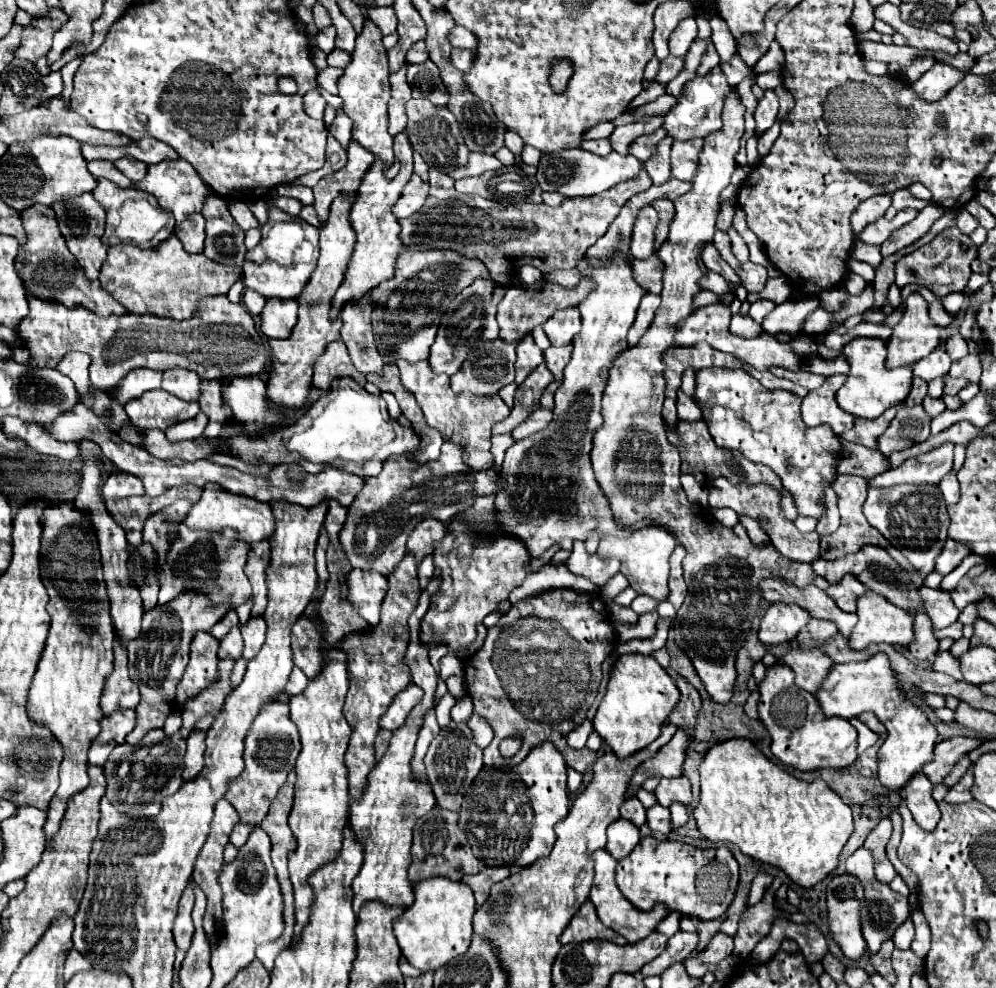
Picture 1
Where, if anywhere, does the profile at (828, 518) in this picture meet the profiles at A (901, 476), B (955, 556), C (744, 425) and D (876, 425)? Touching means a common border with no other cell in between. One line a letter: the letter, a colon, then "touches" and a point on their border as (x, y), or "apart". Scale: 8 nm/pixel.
A: apart
B: apart
C: touches (822, 501)
D: apart

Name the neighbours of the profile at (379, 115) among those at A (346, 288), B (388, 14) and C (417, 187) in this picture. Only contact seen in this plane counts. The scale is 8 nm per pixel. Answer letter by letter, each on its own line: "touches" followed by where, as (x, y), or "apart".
A: touches (393, 148)
B: touches (375, 24)
C: apart

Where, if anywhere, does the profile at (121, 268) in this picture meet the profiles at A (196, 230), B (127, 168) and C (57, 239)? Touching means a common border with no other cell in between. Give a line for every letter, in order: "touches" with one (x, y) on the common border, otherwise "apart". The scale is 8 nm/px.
A: touches (183, 245)
B: apart
C: touches (112, 296)

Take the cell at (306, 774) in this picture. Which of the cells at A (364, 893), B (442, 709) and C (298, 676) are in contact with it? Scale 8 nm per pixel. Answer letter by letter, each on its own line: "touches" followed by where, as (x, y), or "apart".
A: touches (348, 812)
B: apart
C: touches (303, 690)

